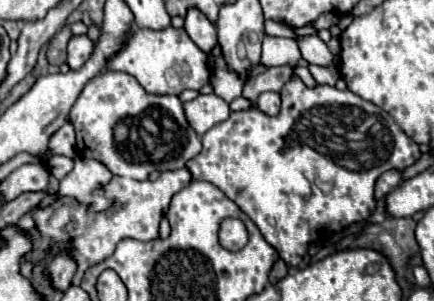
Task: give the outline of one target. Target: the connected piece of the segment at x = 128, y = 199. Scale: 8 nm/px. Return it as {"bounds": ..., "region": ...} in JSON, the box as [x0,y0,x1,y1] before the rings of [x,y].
{"bounds":[28,169,192,285],"region":[[[188,169],[164,171],[164,173],[160,173],[160,177],[156,181],[150,181],[150,179],[148,181],[134,181],[134,179],[114,175],[110,179],[110,183],[106,183],[102,187],[106,197],[112,199],[112,205],[106,211],[90,213],[86,205],[80,207],[80,203],[76,203],[74,199],[72,199],[72,203],[64,203],[58,207],[58,201],[70,199],[70,197],[58,197],[52,205],[32,207],[28,213],[32,215],[34,225],[40,233],[40,241],[38,241],[40,249],[44,249],[48,253],[50,247],[54,247],[58,243],[66,245],[66,249],[60,251],[60,255],[74,257],[76,273],[74,273],[72,283],[80,285],[84,271],[88,267],[104,261],[106,257],[110,257],[120,239],[126,239],[126,237],[138,239],[138,241],[156,239],[162,213],[166,213],[168,205],[170,205],[170,197],[174,193],[178,193],[182,187],[186,187],[190,181],[192,181],[192,175]]]}

